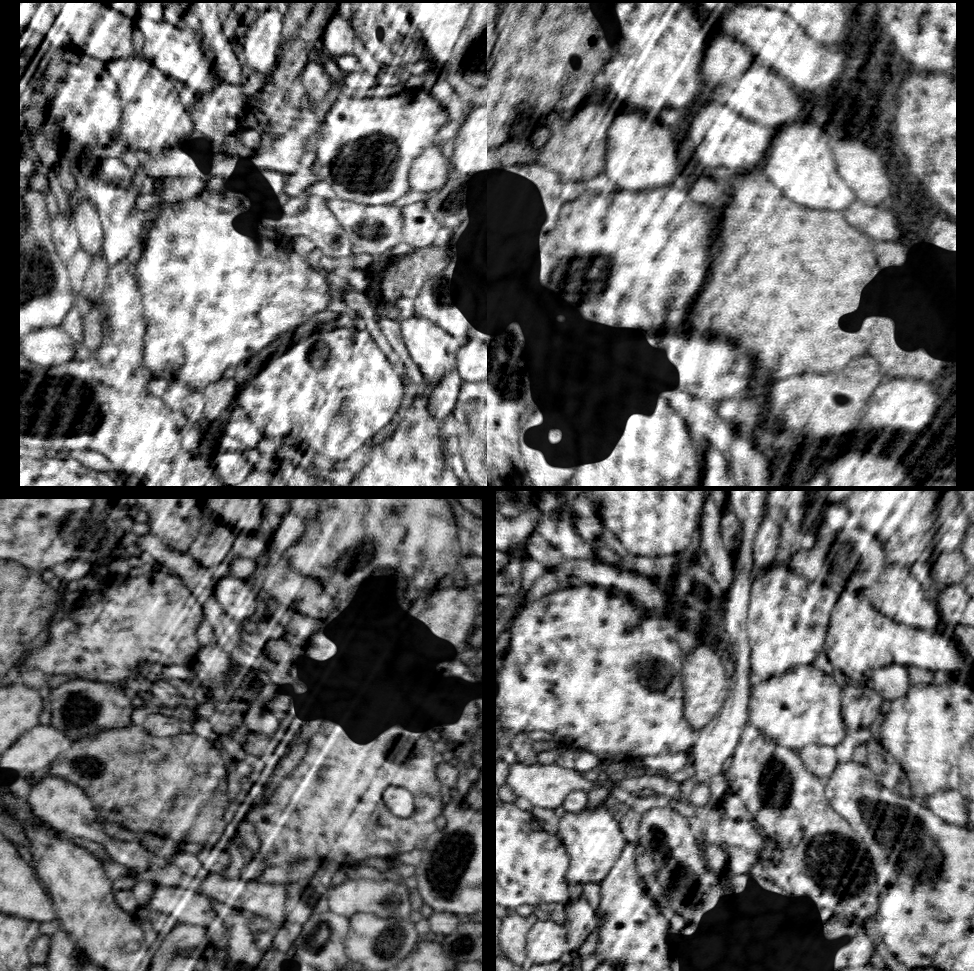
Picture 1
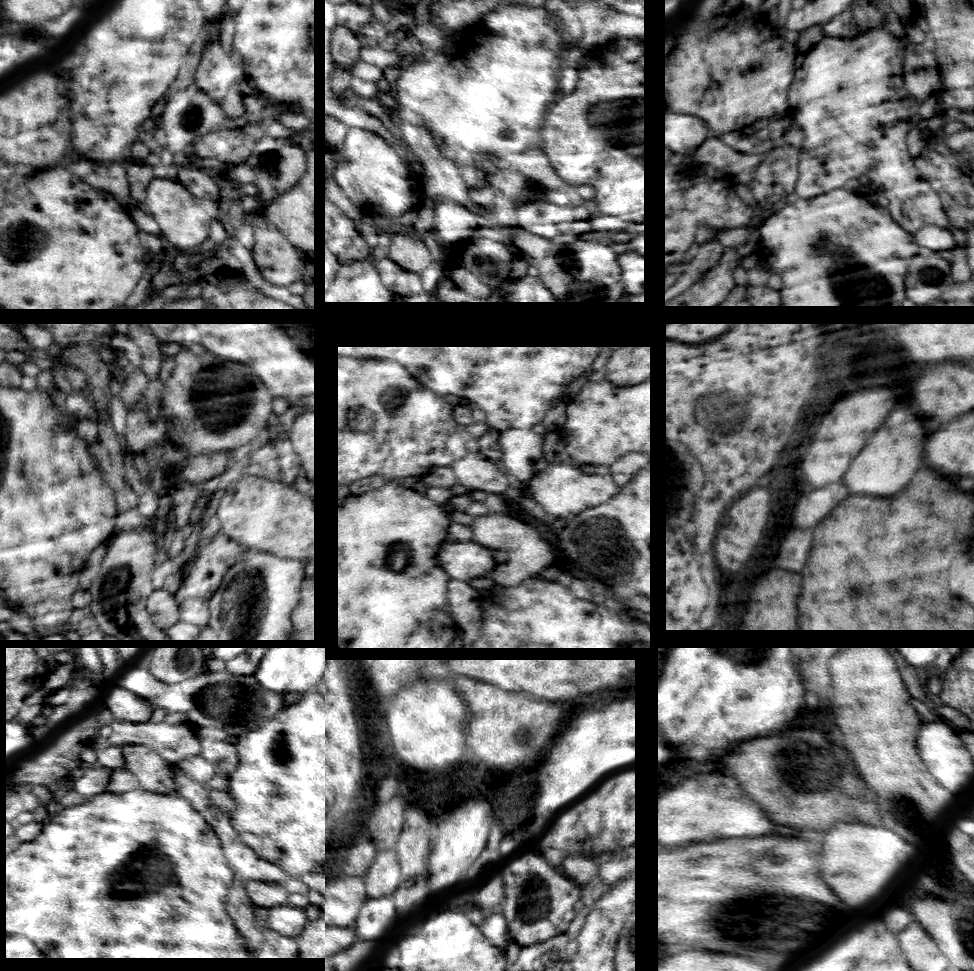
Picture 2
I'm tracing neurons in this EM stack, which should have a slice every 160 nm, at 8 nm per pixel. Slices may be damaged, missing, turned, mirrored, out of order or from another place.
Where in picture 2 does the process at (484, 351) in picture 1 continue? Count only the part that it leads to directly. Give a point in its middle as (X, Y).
(925, 958)

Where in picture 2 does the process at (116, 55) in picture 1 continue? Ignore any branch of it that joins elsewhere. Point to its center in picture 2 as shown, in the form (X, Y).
(295, 665)

